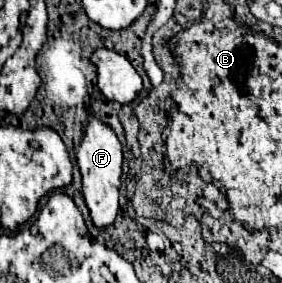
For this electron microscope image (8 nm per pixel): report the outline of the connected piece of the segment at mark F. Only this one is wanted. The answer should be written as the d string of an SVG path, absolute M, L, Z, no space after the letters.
M90 118L84 132L84 140L76 150L76 160L82 172L82 194L90 210L90 218L96 228L104 230L106 226L114 224L118 214L118 188L122 174L122 146L112 128L96 118Z

